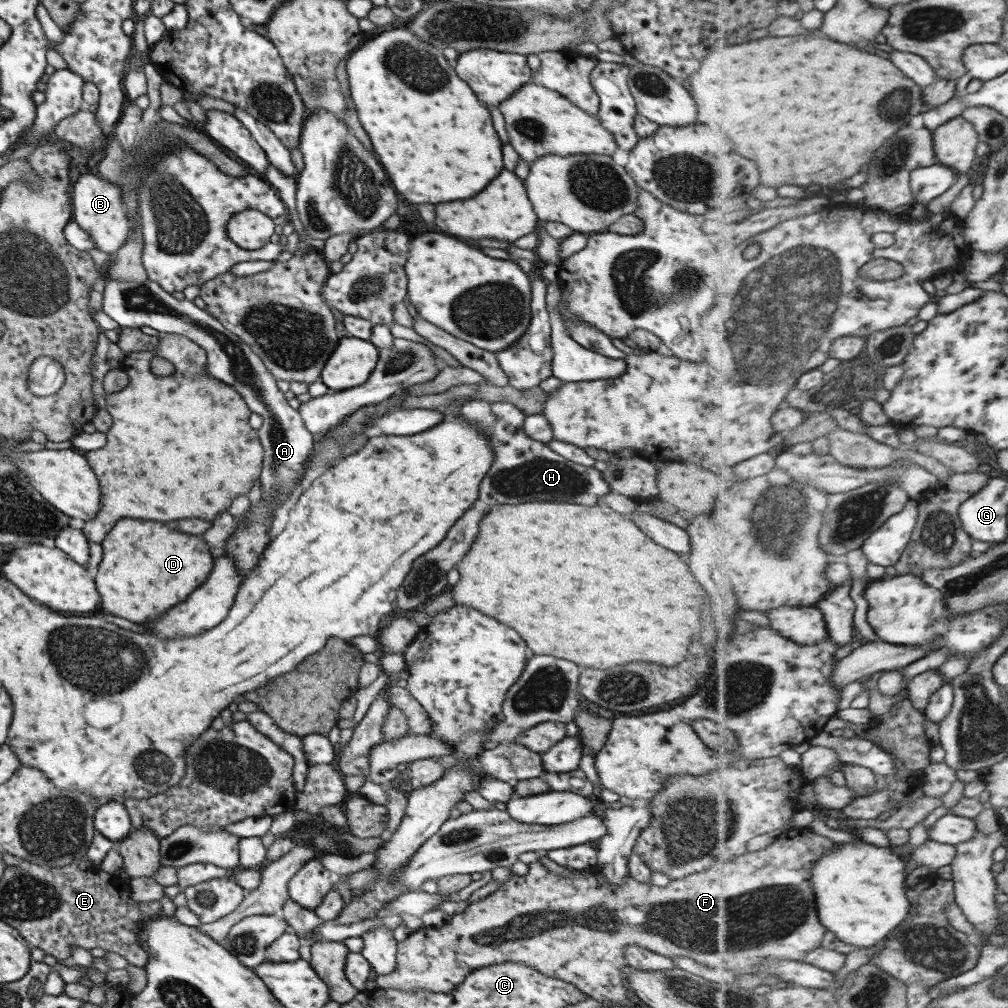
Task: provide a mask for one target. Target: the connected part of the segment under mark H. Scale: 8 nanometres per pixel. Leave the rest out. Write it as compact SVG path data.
M484 397L480 399L468 399L463 402L463 405L460 405L459 408L459 416L455 418L463 419L469 424L473 424L474 426L479 426L483 432L485 432L486 436L489 436L489 442L491 442L491 448L493 448L494 455L494 464L490 466L490 471L486 476L484 476L484 480L480 483L479 488L479 500L482 502L486 502L489 506L494 506L494 504L522 504L522 502L570 502L570 504L584 504L584 506L598 506L600 505L599 498L605 494L608 494L611 489L606 484L606 480L602 477L602 472L598 471L595 467L587 467L580 464L575 464L574 462L566 460L566 457L560 456L556 454L545 442L538 442L533 438L530 438L525 431L524 421L527 415L525 412L522 412L517 406L506 401L506 402L490 402L486 401Z

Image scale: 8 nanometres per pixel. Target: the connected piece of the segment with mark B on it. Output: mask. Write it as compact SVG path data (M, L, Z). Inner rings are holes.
M98 173L80 175L71 193L73 220L93 240L95 248L114 254L127 241L132 224L127 217L127 206L122 198L123 188L103 179Z

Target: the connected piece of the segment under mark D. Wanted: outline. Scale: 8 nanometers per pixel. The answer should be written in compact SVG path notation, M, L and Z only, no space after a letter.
M120 519L120 522L114 524L114 528L108 532L101 546L103 557L94 576L98 594L102 596L100 608L108 614L126 618L130 622L146 622L150 618L164 614L168 608L174 608L176 604L184 602L188 594L208 578L215 562L210 547L204 543L202 536L198 538L194 534L184 534L170 528L168 524L150 520Z

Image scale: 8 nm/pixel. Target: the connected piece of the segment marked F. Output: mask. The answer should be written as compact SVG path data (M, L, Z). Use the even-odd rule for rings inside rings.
M809 826L802 827L800 829L792 828L782 833L774 844L770 845L770 848L764 848L762 845L754 852L746 853L745 855L739 856L737 859L731 860L730 862L720 861L710 868L706 868L705 871L694 873L685 876L682 880L671 880L666 886L656 886L650 882L643 883L633 879L630 875L626 876L621 885L615 887L609 880L606 880L601 875L601 872L597 867L590 869L570 869L571 874L569 877L564 877L558 874L553 874L548 871L547 867L540 861L530 863L528 865L528 872L523 875L515 875L510 877L504 884L493 893L488 894L483 899L477 902L471 902L462 913L455 914L444 925L436 927L436 925L422 926L417 931L411 932L404 942L397 944L396 954L396 968L391 974L386 976L376 976L376 984L379 989L394 989L402 990L402 992L418 992L418 990L426 990L426 992L434 993L450 993L453 992L464 980L466 976L470 976L472 972L480 970L480 968L489 967L491 964L502 964L502 963L518 963L526 964L526 966L544 974L548 977L556 977L559 980L565 981L574 985L582 993L588 997L592 997L597 1000L598 1003L602 1004L624 1004L627 1002L627 989L624 988L624 968L627 967L626 961L626 947L630 945L638 945L639 947L646 948L650 952L661 954L666 958L673 959L676 956L684 956L684 958L690 958L690 946L692 946L692 954L716 954L716 952L730 952L730 958L738 958L738 964L742 960L742 970L744 970L744 978L748 981L754 981L758 976L761 975L762 964L765 960L794 960L796 962L807 962L809 960L810 953L818 950L825 945L826 935L829 928L822 924L821 915L818 910L817 891L813 887L814 878L814 867L815 864L830 851L833 851L840 844L834 842L822 834L817 834Z

